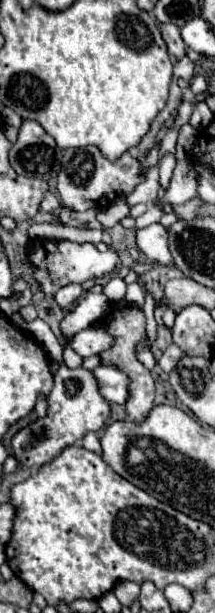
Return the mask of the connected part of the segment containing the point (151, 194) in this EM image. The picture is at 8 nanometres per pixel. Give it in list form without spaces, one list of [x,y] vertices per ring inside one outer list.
[[[158,166],[150,168],[144,182],[140,182],[132,194],[126,196],[128,206],[136,204],[152,204],[158,198]]]

